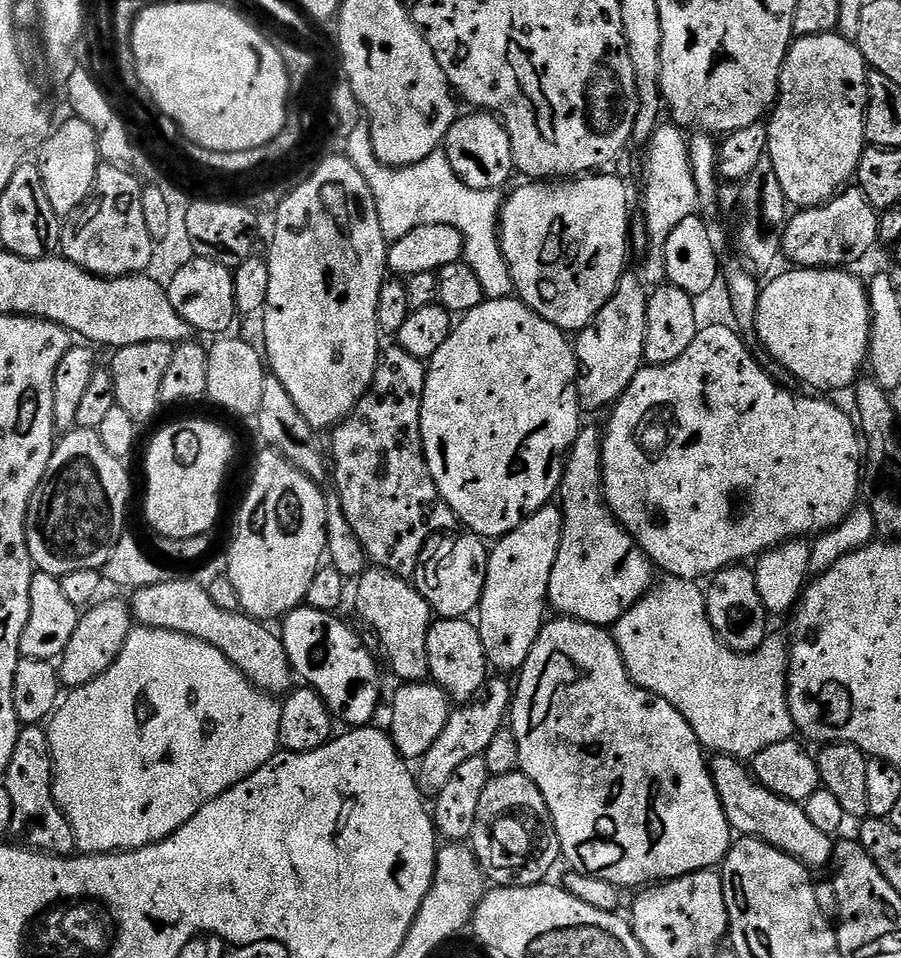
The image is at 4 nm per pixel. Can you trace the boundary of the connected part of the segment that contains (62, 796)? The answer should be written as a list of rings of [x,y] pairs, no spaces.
[[[133,627],[132,633],[126,638],[126,646],[122,646],[122,654],[118,654],[115,662],[98,678],[81,688],[71,689],[52,713],[46,728],[48,748],[52,751],[52,793],[74,830],[77,849],[84,854],[130,852],[134,848],[157,844],[175,834],[179,828],[186,826],[186,822],[190,822],[190,818],[194,818],[194,814],[198,814],[198,810],[202,810],[202,806],[206,806],[206,802],[218,798],[218,794],[230,790],[230,786],[242,782],[254,774],[254,770],[266,766],[266,762],[276,755],[280,748],[280,706],[281,701],[277,697],[254,687],[218,649],[205,640],[195,640],[193,636],[165,628]]]

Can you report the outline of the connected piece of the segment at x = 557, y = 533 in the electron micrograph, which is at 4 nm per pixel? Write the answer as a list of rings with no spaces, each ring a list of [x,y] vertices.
[[[555,507],[539,508],[522,522],[522,526],[510,530],[510,534],[499,537],[493,543],[496,545],[491,545],[485,590],[478,607],[478,627],[488,663],[495,671],[496,668],[500,671],[497,673],[519,673],[545,626],[544,608],[549,607],[550,574],[564,533],[564,513]]]

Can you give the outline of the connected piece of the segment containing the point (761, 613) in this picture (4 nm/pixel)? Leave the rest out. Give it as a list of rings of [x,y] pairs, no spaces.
[[[743,563],[733,564],[716,573],[707,581],[704,601],[710,622],[727,648],[733,648],[736,652],[754,652],[768,639],[770,614],[762,606],[756,573],[751,567]]]

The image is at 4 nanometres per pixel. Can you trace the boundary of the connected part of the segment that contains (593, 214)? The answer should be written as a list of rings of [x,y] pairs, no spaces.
[[[584,174],[579,178],[564,178],[559,182],[524,182],[521,188],[507,193],[504,207],[500,209],[500,245],[504,251],[506,262],[510,266],[512,286],[515,295],[523,300],[524,305],[536,312],[546,322],[568,334],[576,334],[587,328],[596,315],[606,306],[608,300],[615,294],[619,280],[626,271],[628,256],[630,257],[630,211],[628,212],[628,188],[616,176],[608,174]]]

